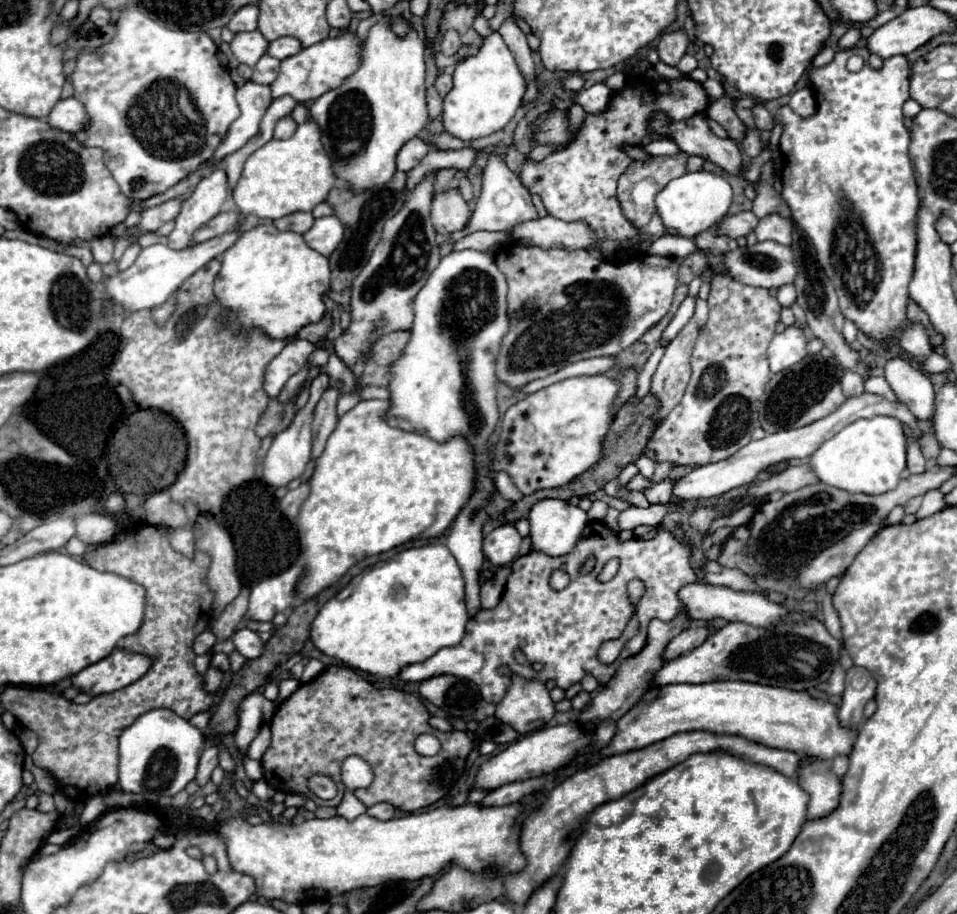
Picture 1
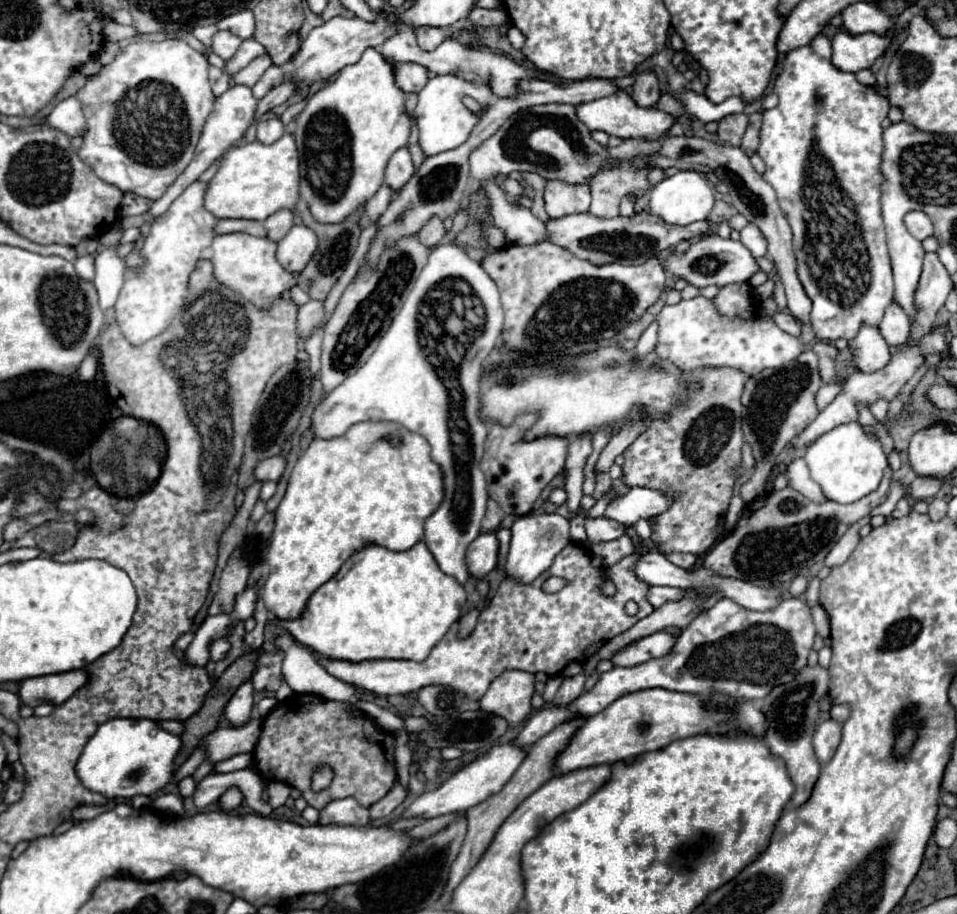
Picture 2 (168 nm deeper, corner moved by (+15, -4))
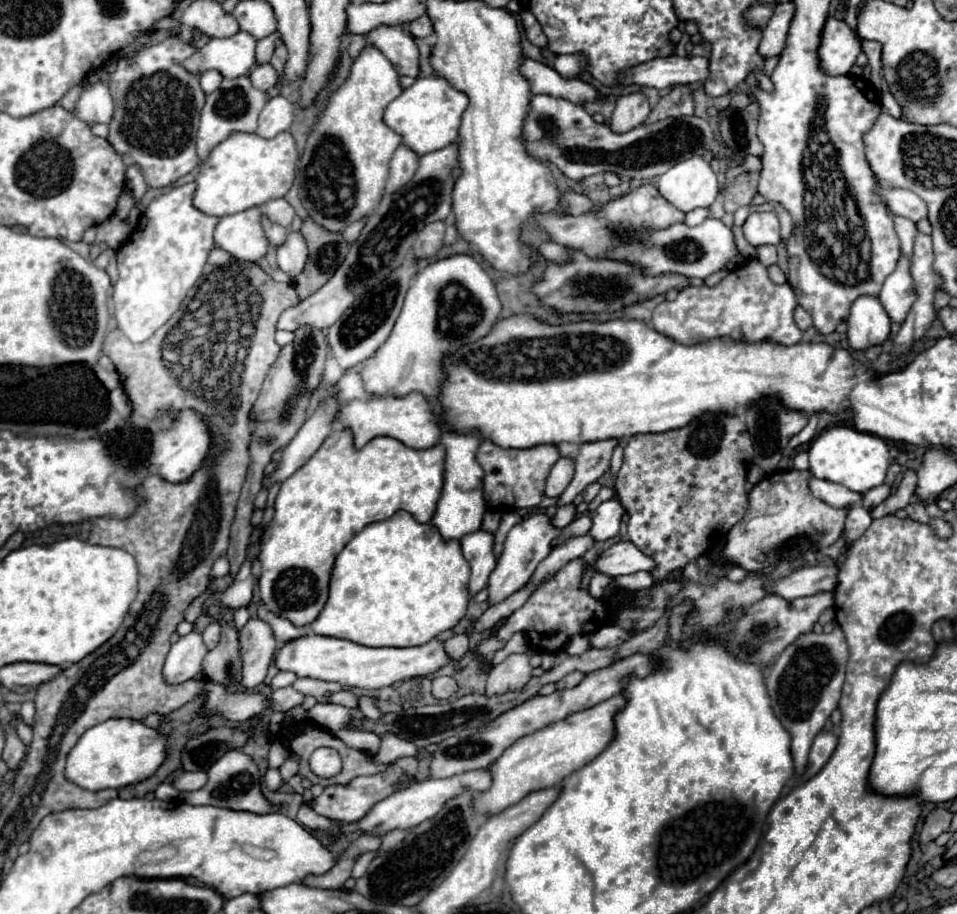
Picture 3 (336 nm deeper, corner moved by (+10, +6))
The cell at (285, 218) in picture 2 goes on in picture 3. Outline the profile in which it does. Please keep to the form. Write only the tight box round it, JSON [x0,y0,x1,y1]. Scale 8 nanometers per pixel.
[264,198,294,228]

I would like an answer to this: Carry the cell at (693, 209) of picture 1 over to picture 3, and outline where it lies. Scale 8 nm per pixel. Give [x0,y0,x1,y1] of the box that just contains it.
[656,156,718,212]

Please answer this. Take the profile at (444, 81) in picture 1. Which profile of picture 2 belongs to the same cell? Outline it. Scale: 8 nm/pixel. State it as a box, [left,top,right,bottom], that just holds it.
[389,60,427,92]

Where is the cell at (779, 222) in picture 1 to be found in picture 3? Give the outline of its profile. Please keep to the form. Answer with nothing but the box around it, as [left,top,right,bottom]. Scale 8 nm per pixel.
[742,212,780,246]

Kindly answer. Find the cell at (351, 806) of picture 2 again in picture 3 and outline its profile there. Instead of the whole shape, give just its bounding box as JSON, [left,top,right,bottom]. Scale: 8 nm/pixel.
[314,758,418,822]

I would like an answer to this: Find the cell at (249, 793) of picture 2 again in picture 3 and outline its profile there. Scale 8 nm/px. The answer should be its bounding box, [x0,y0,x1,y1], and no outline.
[172,772,208,790]

